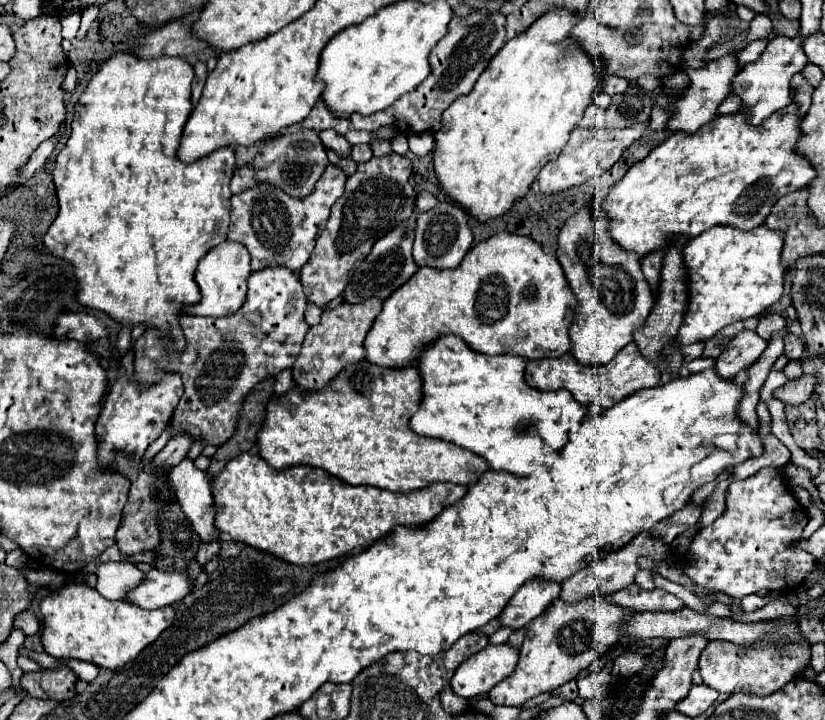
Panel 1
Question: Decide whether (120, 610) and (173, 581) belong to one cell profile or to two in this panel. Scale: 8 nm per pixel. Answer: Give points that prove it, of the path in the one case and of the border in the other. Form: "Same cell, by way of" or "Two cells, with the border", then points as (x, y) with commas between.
Two cells, with the border (124, 598), (127, 602), (136, 604), (139, 608), (144, 608), (145, 610), (156, 610), (157, 608), (162, 608), (163, 606), (172, 605)

